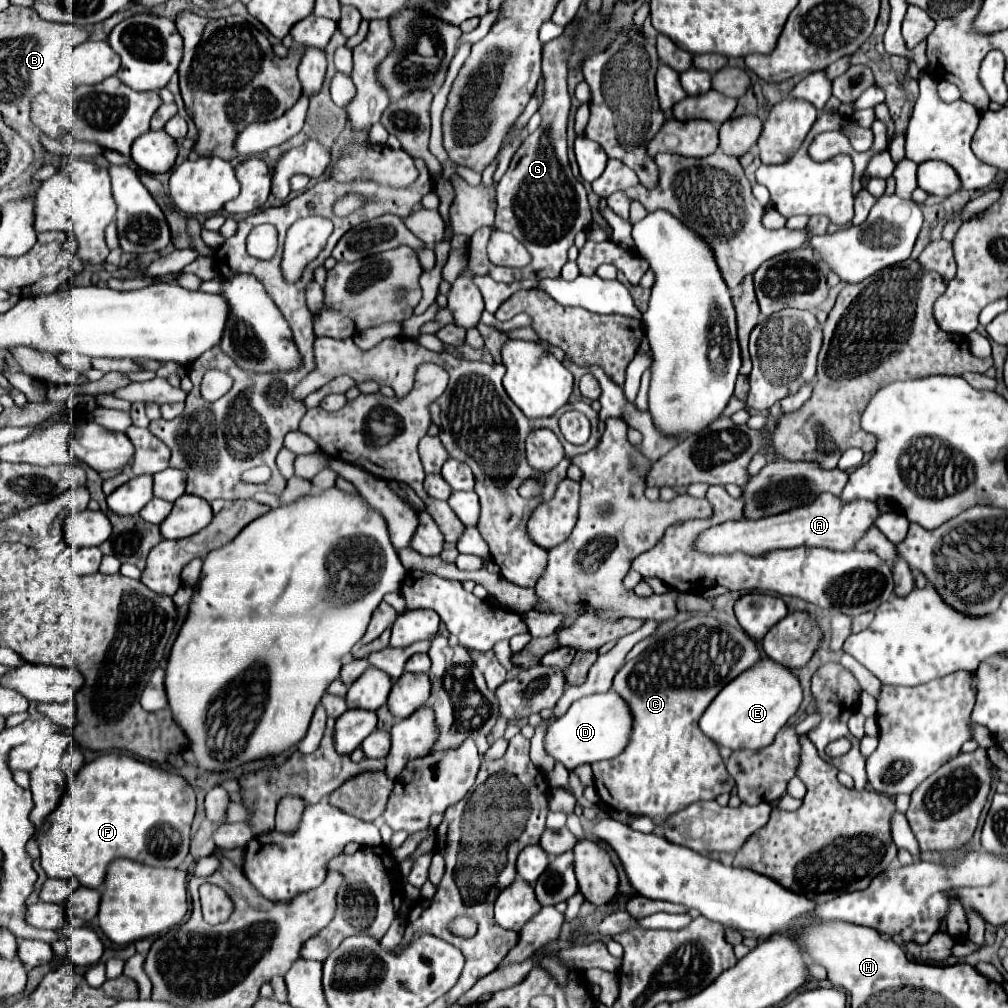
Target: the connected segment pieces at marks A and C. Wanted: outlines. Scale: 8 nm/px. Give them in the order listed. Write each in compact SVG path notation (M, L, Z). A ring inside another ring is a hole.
M823 494L813 500L813 504L803 508L793 508L791 512L783 512L779 516L767 516L761 520L729 520L717 524L713 528L703 530L697 538L693 548L707 554L731 554L743 552L749 556L763 556L771 550L779 548L797 548L797 546L823 546L831 550L851 550L855 540L873 526L879 508L875 502L869 500L853 500L853 504L843 504L837 496Z
M693 616L675 630L657 638L657 642L643 654L625 662L625 666L613 678L613 690L627 702L631 710L633 732L629 744L619 756L593 764L593 780L599 798L611 810L649 816L655 826L661 828L669 816L687 808L687 804L715 800L725 792L729 794L735 782L731 780L715 742L699 730L697 720L723 686L755 666L759 660L761 656L755 642L743 630L721 624L713 616Z

